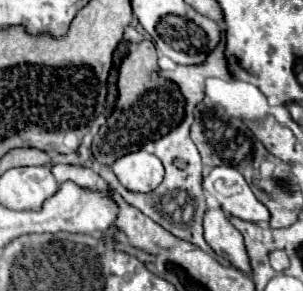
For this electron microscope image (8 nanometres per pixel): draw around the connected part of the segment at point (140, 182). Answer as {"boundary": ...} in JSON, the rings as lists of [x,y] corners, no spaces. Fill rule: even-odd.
{"boundary":[[[144,149],[118,159],[114,163],[114,173],[120,183],[134,193],[150,193],[164,179],[164,167],[160,159]]]}

